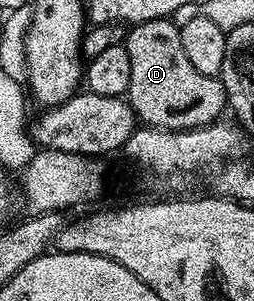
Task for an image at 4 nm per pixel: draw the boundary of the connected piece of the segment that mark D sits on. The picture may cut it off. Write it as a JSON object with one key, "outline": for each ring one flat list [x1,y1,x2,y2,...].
{"outline":[[155,18,149,22,135,23,127,31,122,43,130,56,130,88,126,95,126,101,132,105,137,119,141,123,155,126,161,130,197,130,203,126,209,126,217,121,220,114,228,106,226,88,219,78,202,76,194,64,182,52,182,40,180,39,180,27,175,21,168,18]]}

